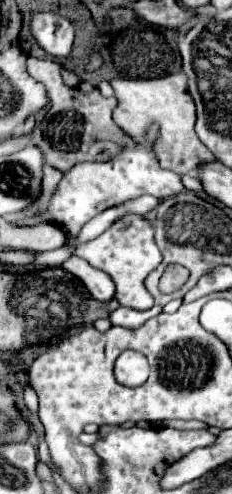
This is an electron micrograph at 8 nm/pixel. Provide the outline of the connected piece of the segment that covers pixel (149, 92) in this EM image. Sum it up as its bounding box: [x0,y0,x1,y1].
[111,74,215,174]

